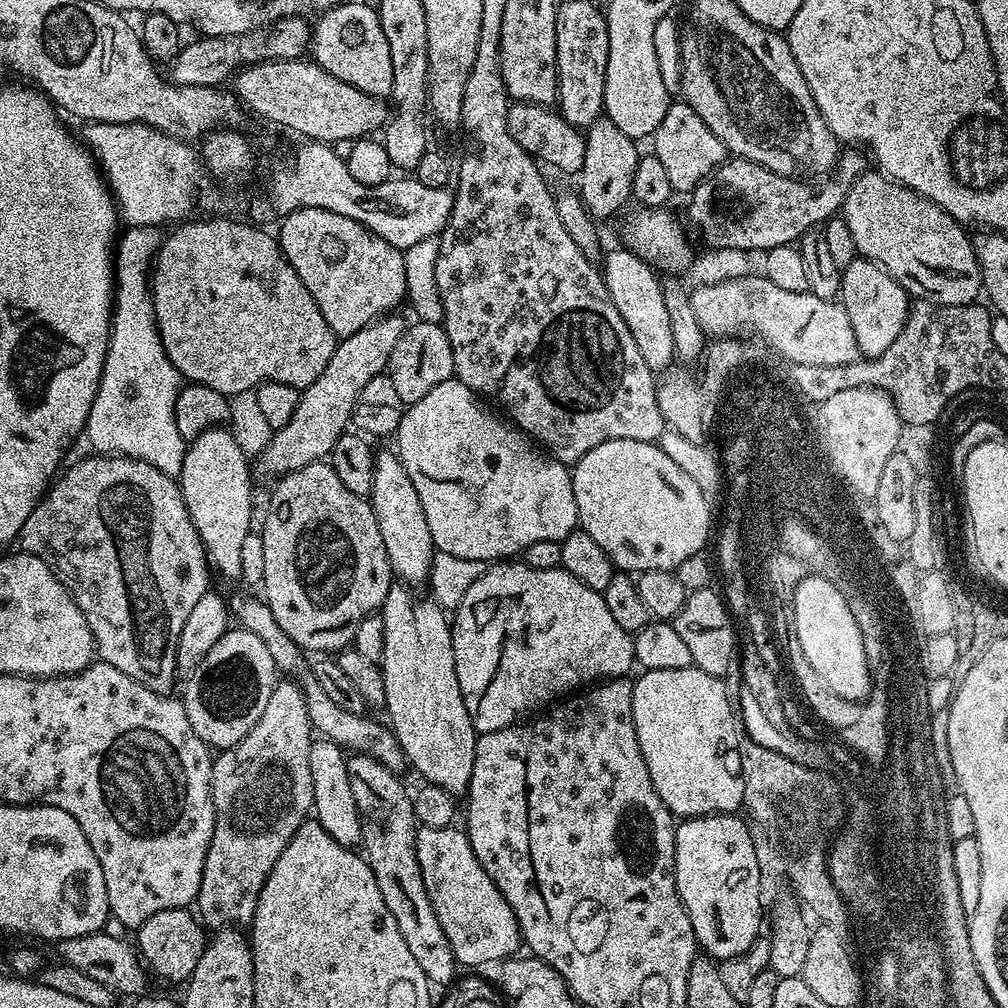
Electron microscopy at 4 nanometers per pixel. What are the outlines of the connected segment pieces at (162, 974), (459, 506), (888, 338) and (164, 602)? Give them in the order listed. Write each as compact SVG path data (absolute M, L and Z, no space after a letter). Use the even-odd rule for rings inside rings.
M175 908L174 910L158 910L140 928L135 929L135 947L138 949L140 959L144 961L147 971L160 980L169 980L177 986L183 985L192 977L194 966L198 966L198 958L202 958L206 943L206 928L198 919L195 911L188 908Z
M458 379L438 382L426 398L405 407L402 422L394 433L394 448L402 466L406 466L406 474L410 474L410 482L414 482L414 490L418 490L433 549L454 554L454 558L504 562L519 557L530 542L566 539L578 521L569 465L545 454L515 424L503 415L495 416L487 406Z
M855 258L844 267L840 273L838 300L850 318L850 326L854 326L854 338L860 347L861 357L878 358L888 349L890 342L902 334L910 307L909 294L885 268L873 260Z
M115 454L91 455L85 460L78 461L73 468L66 469L67 467L65 467L63 469L63 472L65 471L64 477L62 477L62 472L59 479L49 487L43 498L34 506L30 518L26 518L18 537L18 544L23 551L30 553L31 556L42 558L42 562L46 562L46 566L50 566L52 573L68 587L69 592L76 600L76 605L80 607L90 626L92 641L96 644L96 652L103 663L122 670L122 674L134 678L134 682L146 686L150 690L168 694L173 691L171 689L172 683L175 682L178 672L176 643L182 634L182 626L186 626L186 617L190 615L190 610L194 610L198 598L202 598L210 590L210 584L208 584L210 565L208 557L204 555L204 544L186 510L186 502L180 493L179 483L173 477L171 480L162 469L155 468L148 460L135 460L133 456Z

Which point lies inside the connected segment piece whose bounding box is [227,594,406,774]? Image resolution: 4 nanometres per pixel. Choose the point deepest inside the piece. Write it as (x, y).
(355, 732)

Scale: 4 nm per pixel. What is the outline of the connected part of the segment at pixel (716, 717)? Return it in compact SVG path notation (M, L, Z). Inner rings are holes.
M691 667L682 670L644 670L641 676L632 684L632 717L634 730L638 734L638 746L642 750L642 758L646 758L646 770L650 770L650 782L654 782L654 790L658 790L658 798L676 818L691 818L693 816L719 816L721 814L736 814L741 811L744 802L744 773L740 770L741 733L738 731L738 712L730 690L718 678L703 672L701 668Z

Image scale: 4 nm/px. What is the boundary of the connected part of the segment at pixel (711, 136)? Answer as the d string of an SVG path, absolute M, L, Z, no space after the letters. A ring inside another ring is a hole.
M683 102L669 103L665 118L658 126L655 135L651 137L650 144L653 144L654 154L658 162L662 162L666 174L670 178L670 186L673 193L691 194L704 179L715 172L726 160L726 149L724 143L694 114L690 105Z

